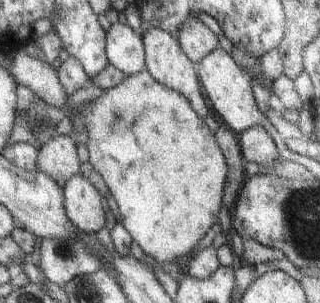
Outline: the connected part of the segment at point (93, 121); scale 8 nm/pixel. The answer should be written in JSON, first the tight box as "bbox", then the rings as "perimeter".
{"bbox":[79,68,227,263],"perimeter":[[[146,68],[126,75],[125,79],[103,91],[103,95],[95,101],[85,103],[79,109],[87,127],[85,145],[89,151],[89,162],[115,199],[125,231],[153,261],[163,263],[184,259],[219,221],[227,161],[215,141],[215,133],[193,111],[191,103],[183,95],[155,81]]]}

